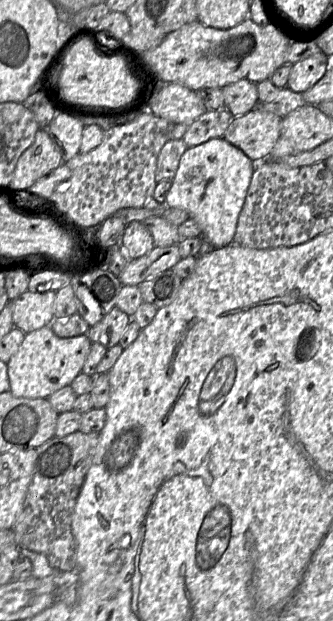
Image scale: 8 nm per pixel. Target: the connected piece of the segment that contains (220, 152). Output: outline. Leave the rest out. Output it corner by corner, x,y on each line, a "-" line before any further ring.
213,138
182,155
165,206
188,212
201,229
201,237
214,248
230,245
236,232
256,163
224,138

